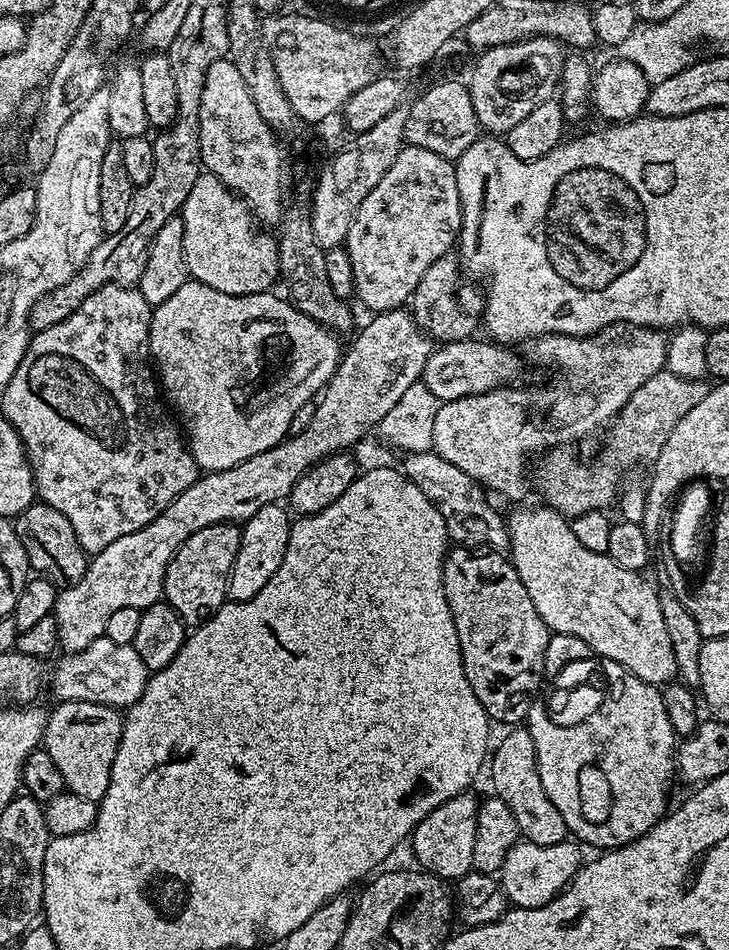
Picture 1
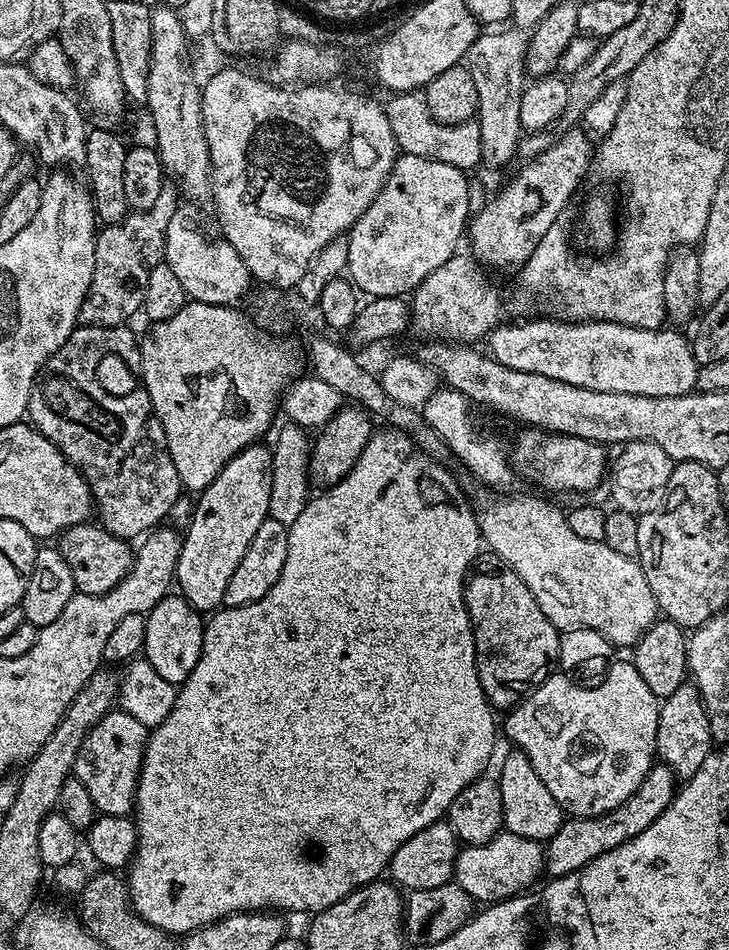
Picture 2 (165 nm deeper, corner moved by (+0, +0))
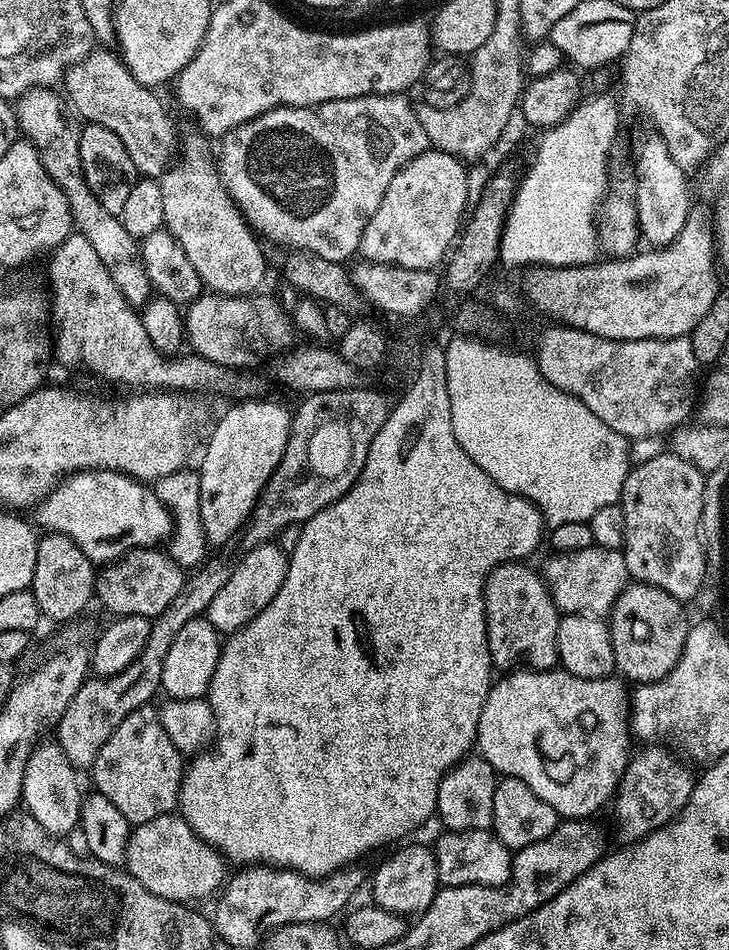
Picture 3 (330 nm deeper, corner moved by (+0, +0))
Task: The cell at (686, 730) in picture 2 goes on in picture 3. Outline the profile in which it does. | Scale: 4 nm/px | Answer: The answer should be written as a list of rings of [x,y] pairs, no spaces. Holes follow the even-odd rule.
[[[644,746],[629,759],[624,776],[620,779],[614,799],[611,801],[612,820],[621,841],[642,840],[654,830],[666,826],[690,802],[697,777],[684,764],[679,764],[664,746]]]

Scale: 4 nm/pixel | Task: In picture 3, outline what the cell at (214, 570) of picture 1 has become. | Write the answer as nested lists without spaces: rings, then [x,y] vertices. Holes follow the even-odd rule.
[[[244,398],[233,408],[228,408],[220,416],[220,421],[212,428],[212,437],[208,440],[208,449],[200,460],[198,471],[202,486],[202,530],[209,545],[224,544],[227,540],[237,539],[238,533],[252,517],[254,506],[266,486],[266,482],[274,474],[278,462],[282,462],[282,454],[286,450],[286,442],[292,425],[292,412],[284,404],[276,400],[260,400],[261,398]]]

